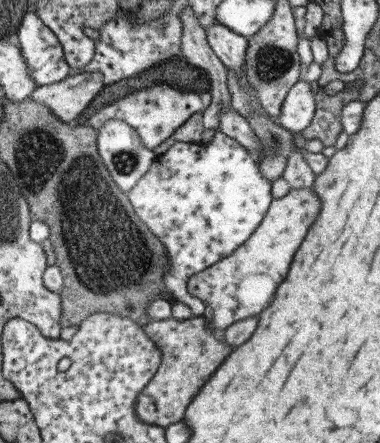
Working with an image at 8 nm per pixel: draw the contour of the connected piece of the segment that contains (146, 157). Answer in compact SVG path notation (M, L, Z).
M110 119L97 130L97 148L112 180L123 192L133 189L134 185L142 179L144 173L150 169L153 161L157 158L154 150L148 149L142 142L140 135L125 121Z

